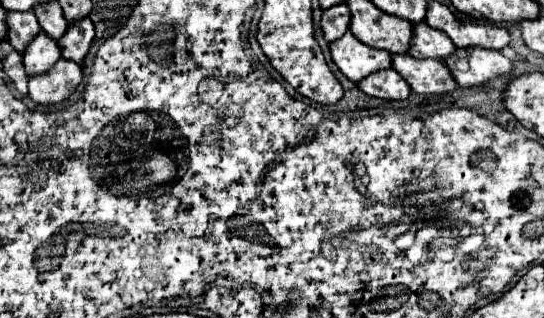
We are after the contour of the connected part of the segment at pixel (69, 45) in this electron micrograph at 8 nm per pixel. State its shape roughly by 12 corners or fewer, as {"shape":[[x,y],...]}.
{"shape":[[90,17],[58,39],[62,57],[82,63],[92,39]]}

